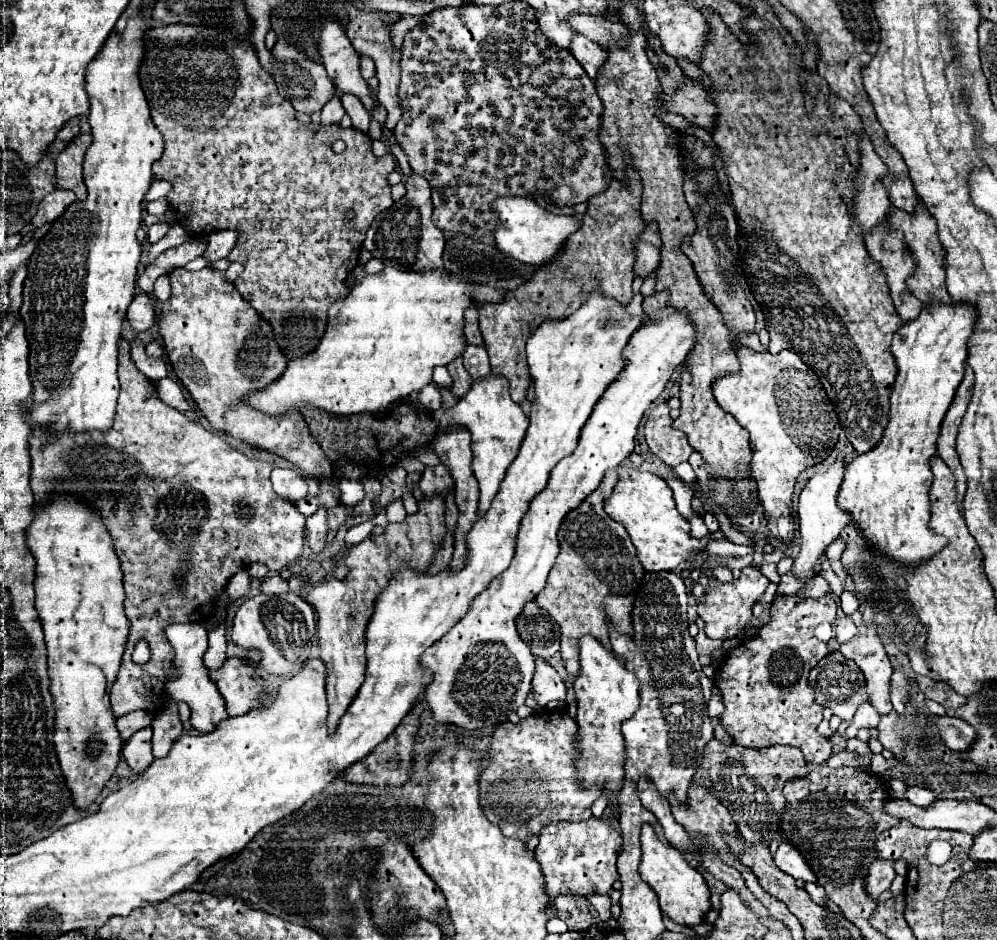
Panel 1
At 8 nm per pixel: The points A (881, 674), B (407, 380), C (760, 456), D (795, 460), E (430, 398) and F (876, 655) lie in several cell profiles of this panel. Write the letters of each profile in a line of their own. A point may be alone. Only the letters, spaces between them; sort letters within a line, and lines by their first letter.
A F
B
C D
E

